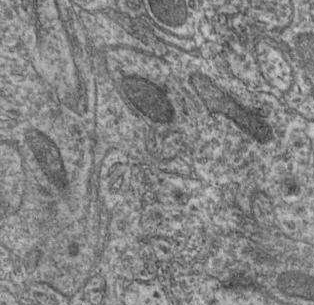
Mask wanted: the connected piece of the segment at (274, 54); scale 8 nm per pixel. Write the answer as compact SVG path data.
M259 38L255 56L266 81L284 98L292 86L293 71L283 53L268 38Z

